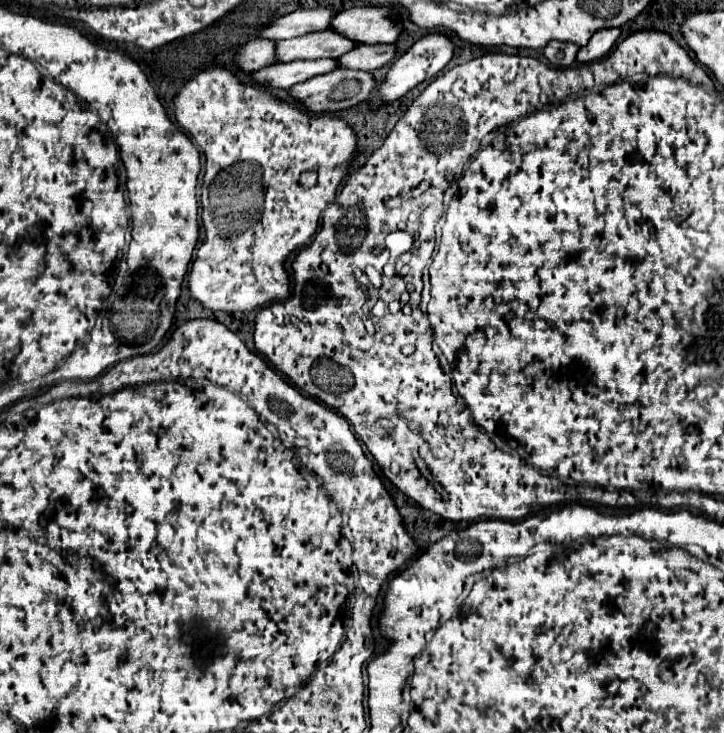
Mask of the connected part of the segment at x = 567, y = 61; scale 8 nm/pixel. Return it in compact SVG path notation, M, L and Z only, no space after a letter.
M552 40L552 42L548 42L548 46L544 46L544 56L556 68L560 68L560 66L562 68L568 68L570 64L574 64L576 52L578 52L578 46L576 44L558 42L558 40Z

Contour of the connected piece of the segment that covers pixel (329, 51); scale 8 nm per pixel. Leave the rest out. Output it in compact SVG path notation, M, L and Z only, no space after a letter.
M332 30L310 32L290 40L276 42L276 62L292 60L318 60L318 58L340 58L350 52L356 44Z

